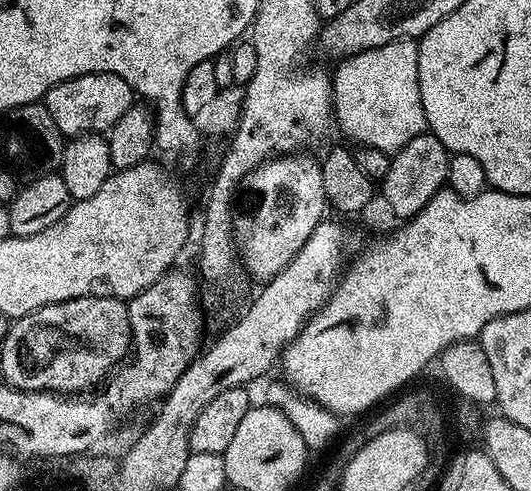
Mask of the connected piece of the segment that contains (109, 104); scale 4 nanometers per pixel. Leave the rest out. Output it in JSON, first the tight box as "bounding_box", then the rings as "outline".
{"bounding_box":[45,73,133,138],"outline":[[[90,73],[57,83],[47,92],[45,104],[53,123],[63,132],[64,138],[82,137],[85,133],[106,134],[107,130],[129,111],[133,94],[129,83],[112,73]]]}

